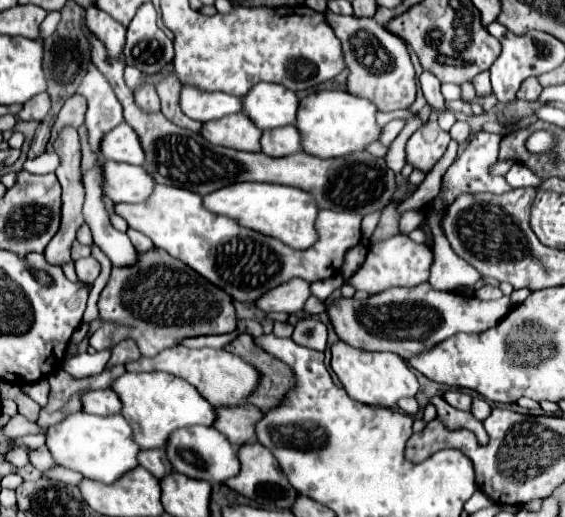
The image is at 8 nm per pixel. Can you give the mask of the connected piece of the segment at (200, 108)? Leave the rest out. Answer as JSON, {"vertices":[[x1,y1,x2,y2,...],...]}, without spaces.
{"vertices":[[189,87,181,89,181,109,187,117,207,123,243,111,243,101,229,93,203,93]]}

